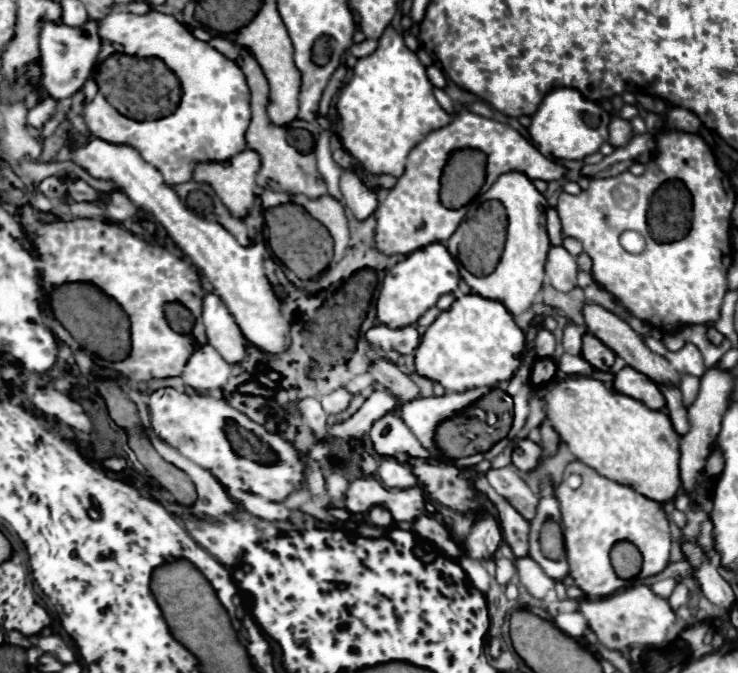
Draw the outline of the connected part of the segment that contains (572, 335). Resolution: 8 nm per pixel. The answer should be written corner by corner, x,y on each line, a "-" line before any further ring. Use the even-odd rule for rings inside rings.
566,326
566,330
564,330
564,350
568,354
580,354
580,350
582,350
582,330
578,330
578,326

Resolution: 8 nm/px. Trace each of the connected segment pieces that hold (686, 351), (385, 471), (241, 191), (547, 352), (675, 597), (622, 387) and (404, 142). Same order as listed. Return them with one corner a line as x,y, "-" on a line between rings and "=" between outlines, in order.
644,328
644,330
640,330
640,332
648,338
650,350
656,352
656,354
660,354
660,356
664,356
664,358
676,368
676,372
678,372
680,376
684,376
684,374
692,374
692,376
700,378
700,376
704,374
702,354
700,354
700,350
698,350
694,344
688,342
682,350
678,350
678,352
670,352
670,350
666,350
662,344
658,344
658,342
650,336
648,328
=
376,456
376,476
386,488
410,488
418,480
414,478
414,472
404,462
398,462
396,458
382,458
=
248,148
226,162
200,162
194,168
194,180
210,184
214,192
218,194
218,198
222,200
222,204
230,210
230,214
234,214
236,218
242,218
244,214
248,214
248,210
254,204
254,186
256,186
254,178
256,178
258,168
260,168
258,154
=
542,324
536,328
536,338
534,338
534,354
538,358
546,358
546,356
554,356
554,348
556,348
556,340
552,336
552,332
548,332
=
678,582
678,586
674,588
672,596
668,598
668,602
670,602
672,610
678,610
680,606
688,604
688,600
690,600
690,590
688,590
688,586
686,586
684,582
=
622,368
616,374
614,388
622,394
628,394
628,396
640,400
650,410
662,410
666,406
666,398
662,396
658,384
632,368
=
388,26
386,32
382,34
382,38
378,40
376,52
366,58
360,58
356,62
352,80
342,88
342,92
338,96
338,102
336,102
336,110
340,116
338,134
340,134
344,150
352,158
356,158
368,174
390,174
396,178
402,176
406,156
414,148
414,144
418,140
422,140
428,132
438,130
438,128
450,124
450,120
452,120
452,116
448,112
444,112
442,106
436,102
432,88
434,86
428,80
426,68
420,64
416,52
412,52
404,44
404,38
396,28

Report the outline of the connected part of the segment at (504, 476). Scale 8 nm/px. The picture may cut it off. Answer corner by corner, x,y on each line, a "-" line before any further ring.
500,468
500,470
488,470
486,474
488,482
494,486
494,490
510,500
510,504
526,518
532,520
538,504
538,494
530,492
530,488
524,484
524,480
512,472
510,468

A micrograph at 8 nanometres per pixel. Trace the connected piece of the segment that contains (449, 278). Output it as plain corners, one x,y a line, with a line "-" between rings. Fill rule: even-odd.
438,242
438,244
424,246
422,250
414,250
402,262
398,262
394,268
388,270
376,304
378,322
390,328
402,328
414,324
428,308
436,304
436,300
442,294
454,292
458,288
458,282
460,282
458,262
450,256
444,244

